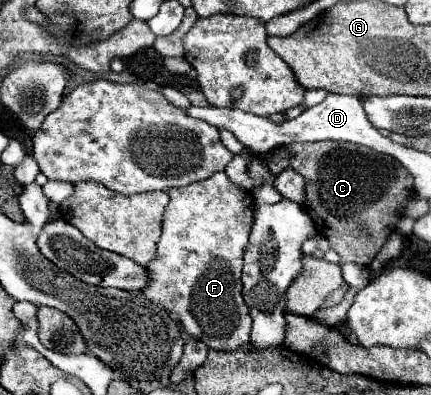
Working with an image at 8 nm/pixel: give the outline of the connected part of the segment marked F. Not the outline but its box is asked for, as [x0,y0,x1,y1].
[142,173,252,351]

